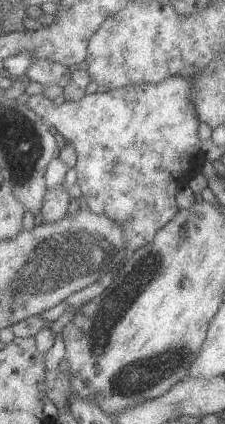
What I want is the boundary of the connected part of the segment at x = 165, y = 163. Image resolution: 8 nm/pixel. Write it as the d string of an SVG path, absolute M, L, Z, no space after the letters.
M172 77L160 84L139 84L85 95L77 102L65 100L60 106L55 106L53 100L42 95L28 99L28 104L41 114L43 120L75 148L78 155L77 184L82 190L82 198L94 214L106 215L123 224L123 246L129 254L152 244L158 233L177 217L181 210L178 194L188 187L193 173L199 172L207 160L201 150L202 140L199 140L200 120L196 104L192 102L193 85L188 77Z

